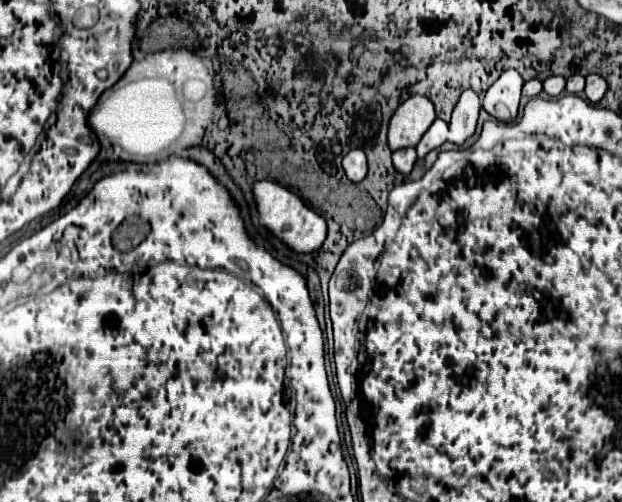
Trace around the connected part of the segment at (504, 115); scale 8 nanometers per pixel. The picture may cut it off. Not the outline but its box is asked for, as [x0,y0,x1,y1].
[483,69,523,121]

